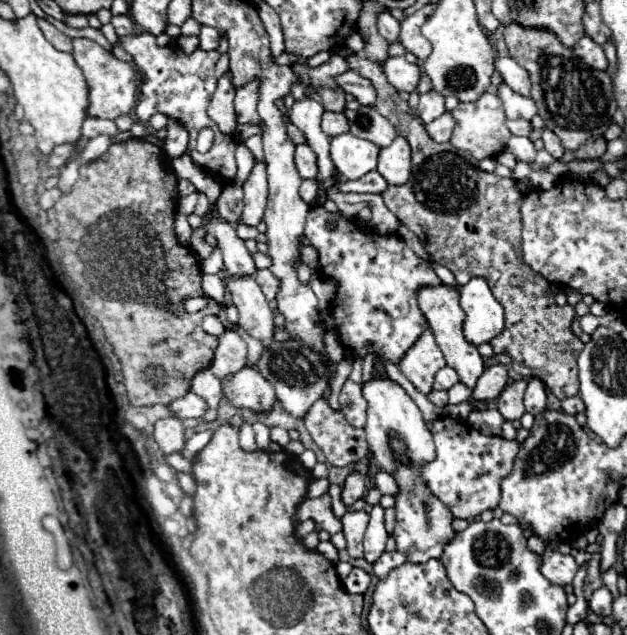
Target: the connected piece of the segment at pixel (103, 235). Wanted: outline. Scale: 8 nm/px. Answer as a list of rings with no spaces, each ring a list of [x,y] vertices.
[[[130,138],[130,140],[124,140],[124,142],[118,142],[118,144],[110,146],[110,150],[104,156],[84,164],[80,168],[78,182],[72,186],[72,190],[66,196],[62,196],[54,204],[56,218],[58,218],[58,232],[60,232],[60,246],[62,246],[62,264],[66,268],[66,274],[70,276],[70,280],[76,284],[76,292],[78,292],[84,308],[102,324],[104,336],[112,344],[114,354],[118,356],[118,360],[122,364],[122,376],[124,376],[124,384],[126,384],[128,398],[130,398],[132,406],[156,406],[156,404],[170,406],[170,402],[174,402],[176,398],[182,398],[184,394],[188,394],[194,374],[198,374],[200,370],[204,370],[204,368],[208,368],[212,364],[216,348],[218,348],[218,338],[208,336],[202,330],[204,316],[208,316],[208,314],[216,316],[218,314],[218,302],[208,298],[208,306],[206,308],[202,308],[202,310],[198,310],[194,314],[184,310],[184,300],[186,298],[204,296],[204,290],[202,290],[202,268],[200,268],[200,260],[198,260],[194,248],[192,246],[184,246],[178,240],[176,232],[174,232],[174,220],[176,220],[176,210],[178,210],[178,186],[176,186],[178,178],[176,178],[176,174],[174,174],[174,170],[170,166],[172,166],[170,158],[166,156],[166,152],[158,144],[152,144],[148,140]]]

